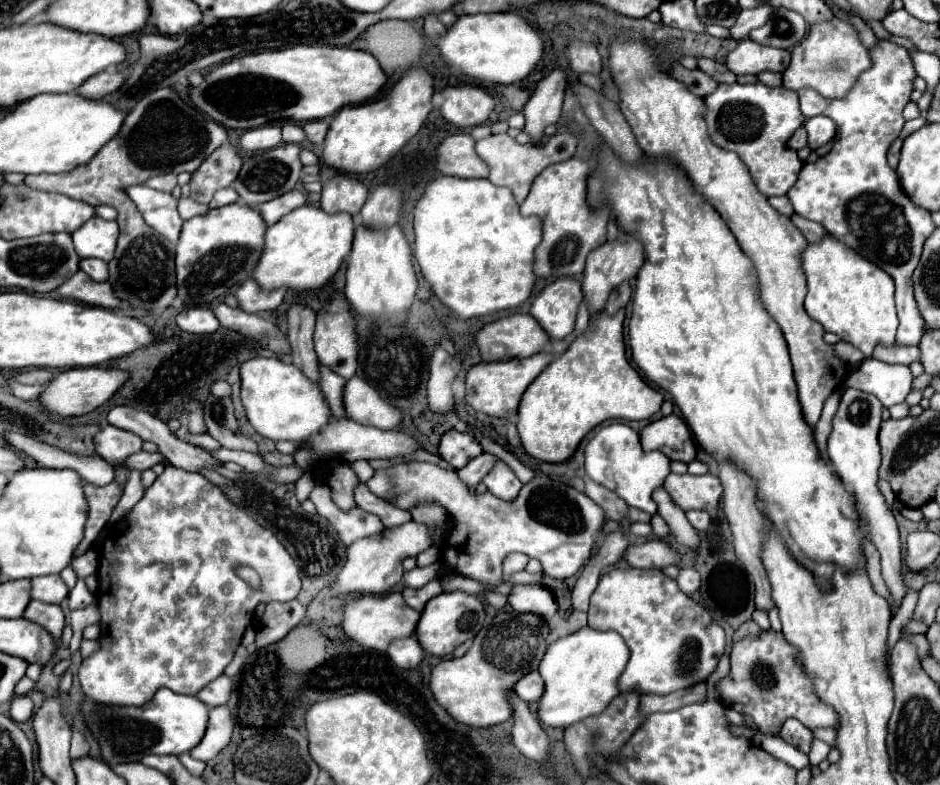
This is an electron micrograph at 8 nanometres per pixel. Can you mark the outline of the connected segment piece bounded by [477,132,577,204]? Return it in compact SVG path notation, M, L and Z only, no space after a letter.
M559 132L559 134L551 136L547 142L537 144L537 146L517 144L509 134L493 134L493 136L477 142L477 154L489 166L489 178L487 180L497 184L497 186L507 186L513 192L515 202L521 204L527 198L535 176L541 174L551 164L569 160L575 154L575 146L577 146L575 136L571 136L567 132Z

